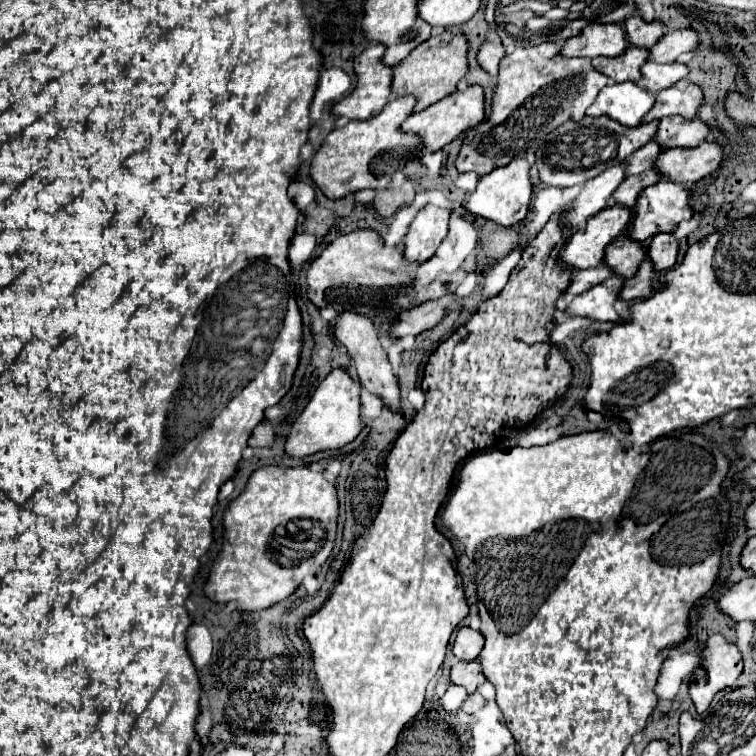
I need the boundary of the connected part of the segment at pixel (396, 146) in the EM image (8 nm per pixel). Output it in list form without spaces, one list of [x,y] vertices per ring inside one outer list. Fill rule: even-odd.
[[[415,95],[395,97],[379,115],[365,121],[349,121],[345,127],[331,131],[311,165],[311,177],[319,189],[329,199],[339,199],[361,189],[387,189],[393,173],[415,163],[423,153],[421,137],[401,129],[401,123],[413,113],[415,103]]]

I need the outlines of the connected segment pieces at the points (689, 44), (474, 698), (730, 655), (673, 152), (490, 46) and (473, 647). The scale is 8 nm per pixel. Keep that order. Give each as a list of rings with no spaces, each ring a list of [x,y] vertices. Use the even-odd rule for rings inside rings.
[[[695,29],[669,31],[655,47],[651,47],[651,61],[655,63],[677,63],[681,53],[699,49],[699,35]]]
[[[473,693],[473,695],[469,695],[469,697],[467,697],[467,701],[463,703],[461,711],[465,711],[465,713],[473,715],[473,713],[477,713],[485,703],[487,703],[487,701],[485,701],[485,697],[481,697],[479,693]]]
[[[711,635],[703,647],[701,679],[693,683],[691,699],[699,713],[703,713],[713,701],[715,693],[723,687],[731,687],[743,671],[743,657],[737,645],[723,635]]]
[[[705,141],[691,149],[681,149],[681,147],[665,149],[655,165],[669,181],[693,185],[703,177],[715,173],[721,167],[723,157],[725,157],[723,145]]]
[[[491,29],[491,31],[487,33],[487,41],[485,41],[485,43],[481,45],[481,49],[479,49],[477,59],[479,59],[481,67],[483,67],[491,77],[497,77],[497,75],[499,75],[499,63],[501,63],[503,57],[505,57],[505,47],[503,47],[503,43],[501,43],[501,37],[497,35],[495,29]]]
[[[461,627],[457,637],[455,637],[455,643],[453,643],[453,653],[455,653],[457,659],[471,661],[481,653],[483,645],[485,645],[485,639],[483,639],[479,629]]]

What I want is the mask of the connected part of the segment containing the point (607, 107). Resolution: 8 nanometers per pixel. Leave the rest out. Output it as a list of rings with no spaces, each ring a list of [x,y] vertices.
[[[609,83],[595,103],[587,109],[587,115],[591,117],[601,117],[609,115],[611,119],[619,121],[623,127],[639,127],[645,113],[655,105],[655,95],[633,83]]]

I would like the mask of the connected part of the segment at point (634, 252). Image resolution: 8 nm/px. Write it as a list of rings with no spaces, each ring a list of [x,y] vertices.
[[[621,233],[611,247],[607,247],[607,255],[605,255],[605,263],[611,265],[615,269],[617,275],[621,277],[631,277],[639,271],[641,263],[647,257],[647,247],[643,243],[635,243],[635,239],[627,237],[625,233]]]

